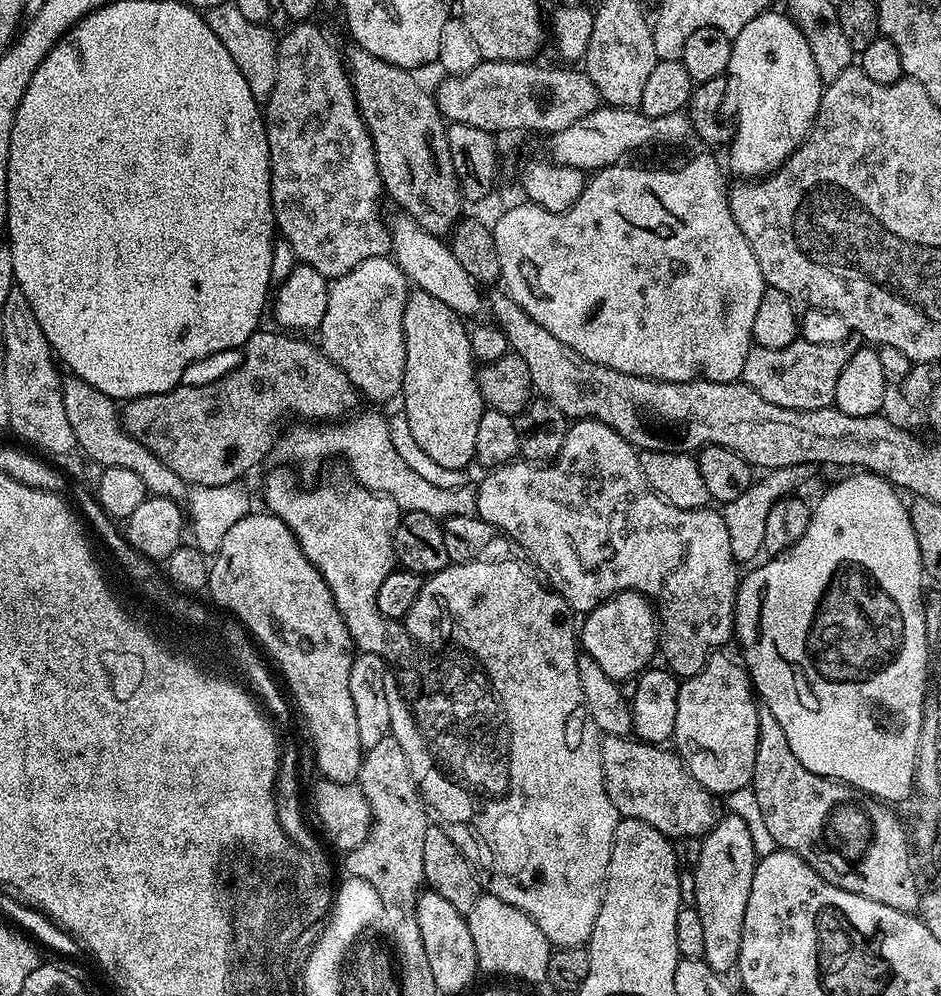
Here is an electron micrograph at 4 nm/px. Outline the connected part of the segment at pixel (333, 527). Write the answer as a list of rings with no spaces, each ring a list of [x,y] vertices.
[[[272,476],[264,484],[263,507],[273,516],[282,518],[286,526],[296,535],[302,554],[322,574],[326,586],[330,586],[330,594],[338,606],[338,614],[342,614],[342,622],[350,634],[353,645],[360,652],[369,652],[384,657],[385,661],[403,661],[411,653],[413,643],[407,630],[399,620],[391,620],[382,614],[378,606],[378,589],[386,579],[386,574],[394,570],[396,555],[392,539],[398,526],[402,510],[394,498],[383,496],[381,492],[372,492],[369,488],[355,482],[348,484],[324,484],[321,488],[312,488],[307,492],[296,484],[291,484],[284,476]]]

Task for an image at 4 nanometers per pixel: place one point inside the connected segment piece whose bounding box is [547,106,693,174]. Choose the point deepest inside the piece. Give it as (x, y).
(600, 140)

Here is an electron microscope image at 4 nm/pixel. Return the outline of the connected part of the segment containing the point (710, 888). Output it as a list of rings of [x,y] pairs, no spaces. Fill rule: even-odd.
[[[731,814],[721,815],[699,843],[700,853],[691,869],[691,903],[698,919],[702,921],[702,958],[710,970],[728,974],[738,962],[738,946],[742,944],[742,918],[746,918],[746,902],[750,902],[750,882],[754,882],[758,857],[746,822]]]

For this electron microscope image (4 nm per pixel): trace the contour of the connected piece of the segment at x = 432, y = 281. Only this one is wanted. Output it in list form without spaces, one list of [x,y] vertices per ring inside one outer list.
[[[396,214],[392,224],[390,220],[390,235],[392,238],[391,259],[395,260],[404,275],[419,291],[434,294],[438,302],[446,302],[450,310],[454,310],[461,317],[469,318],[482,308],[481,289],[474,278],[462,270],[458,258],[454,258],[451,247],[441,237],[430,234],[418,226],[409,216]]]

